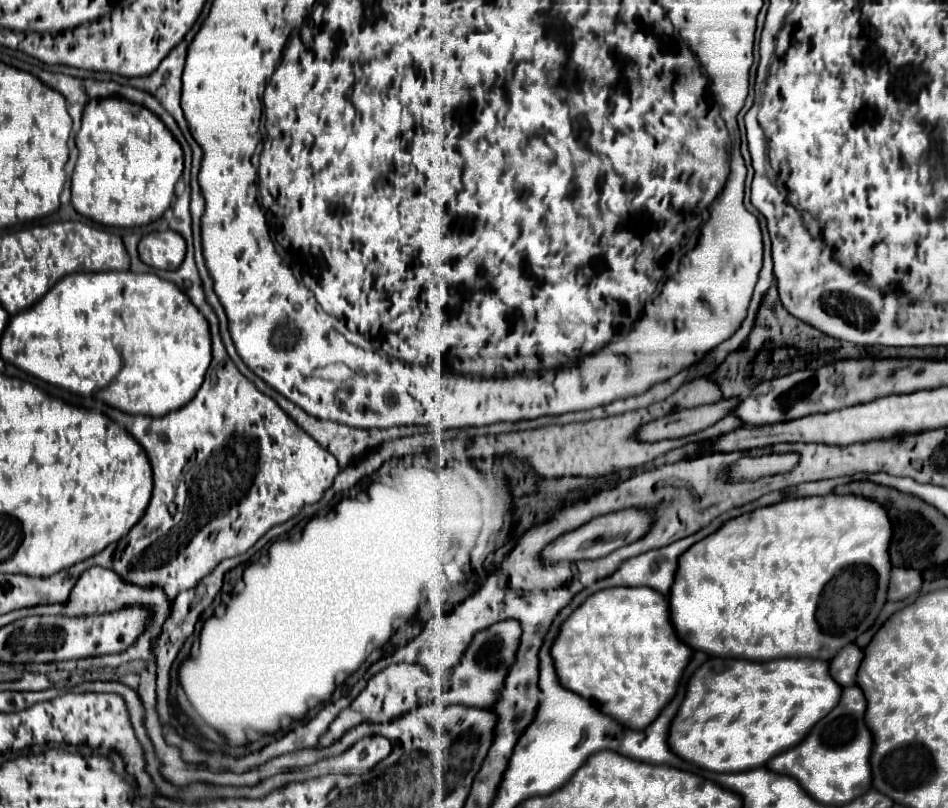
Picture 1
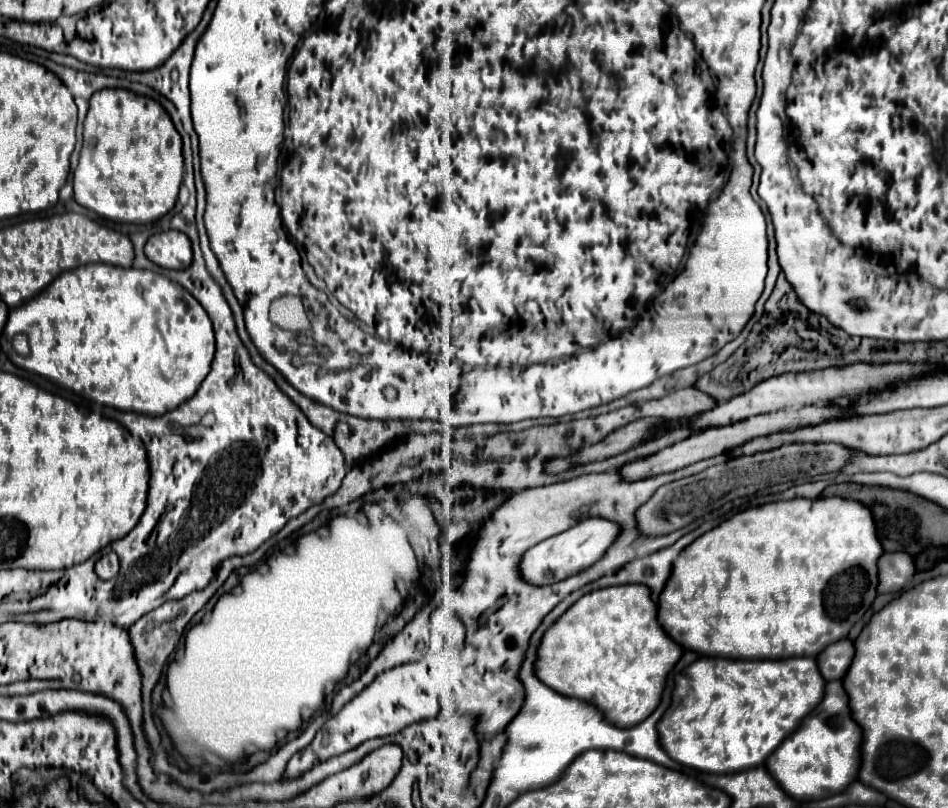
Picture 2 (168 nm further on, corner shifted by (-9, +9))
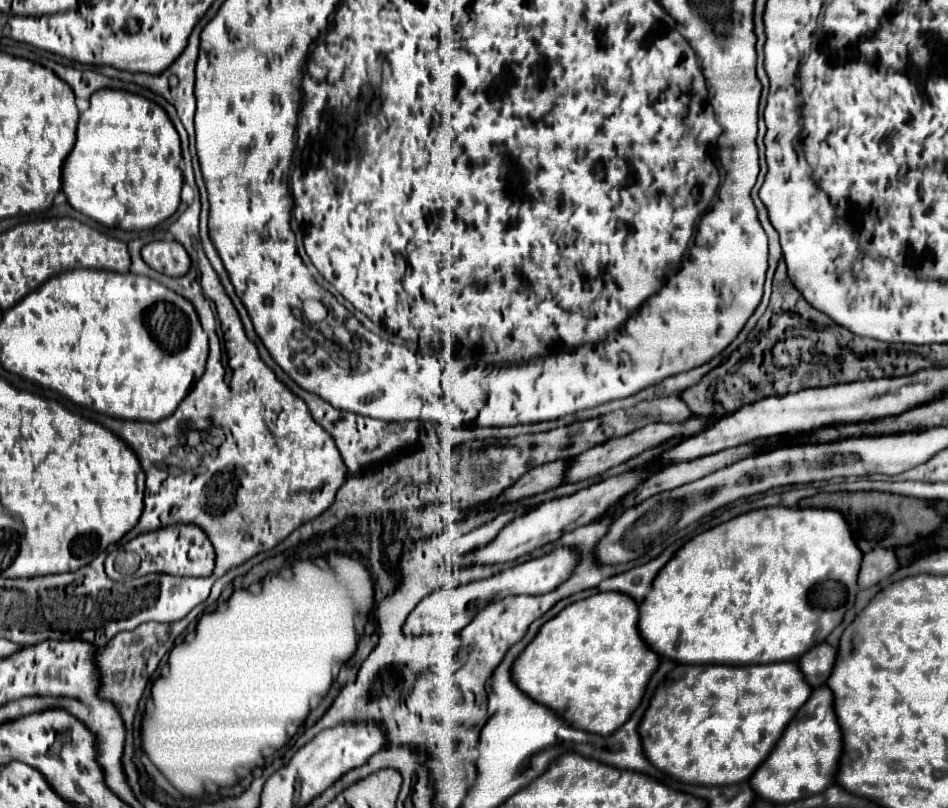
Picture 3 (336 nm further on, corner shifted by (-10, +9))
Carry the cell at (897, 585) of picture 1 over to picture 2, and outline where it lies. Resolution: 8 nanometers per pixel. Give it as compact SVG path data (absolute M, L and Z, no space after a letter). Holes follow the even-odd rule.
M885 553L881 557L879 593L899 593L915 575L915 561L909 553Z

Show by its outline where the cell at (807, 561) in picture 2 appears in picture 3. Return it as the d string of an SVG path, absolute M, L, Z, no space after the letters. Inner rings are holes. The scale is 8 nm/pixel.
M766 507L744 515L738 515L726 523L720 523L684 543L674 557L660 569L652 581L650 591L638 605L638 629L642 641L660 657L666 657L682 665L766 665L780 661L798 661L814 645L824 643L830 631L840 625L844 611L850 609L858 593L858 563L862 561L862 551L854 545L846 519L838 511L822 509L788 509L788 507Z

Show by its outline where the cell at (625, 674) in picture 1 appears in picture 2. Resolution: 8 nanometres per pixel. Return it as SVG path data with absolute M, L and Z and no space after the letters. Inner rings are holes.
M645 585L605 587L583 595L571 605L555 625L551 625L541 641L537 659L537 677L551 689L579 697L599 707L605 719L617 727L633 727L645 721L659 705L669 671L681 659L683 647L675 643L657 621L657 601Z

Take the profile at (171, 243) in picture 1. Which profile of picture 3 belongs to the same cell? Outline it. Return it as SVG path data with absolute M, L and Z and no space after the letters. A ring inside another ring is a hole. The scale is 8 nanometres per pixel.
M152 241L142 247L142 259L154 271L168 277L182 277L190 269L190 257L178 241Z

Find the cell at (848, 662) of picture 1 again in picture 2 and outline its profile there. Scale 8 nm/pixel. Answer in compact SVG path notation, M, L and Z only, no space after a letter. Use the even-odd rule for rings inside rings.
M841 639L821 651L821 659L817 657L817 663L821 663L821 675L827 681L845 677L847 669L851 667L851 661L855 657L855 643L851 639Z

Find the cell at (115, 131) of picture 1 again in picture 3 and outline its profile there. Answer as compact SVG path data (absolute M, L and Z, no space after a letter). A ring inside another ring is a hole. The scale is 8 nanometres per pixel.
M100 89L90 97L90 107L80 115L74 149L62 167L62 193L76 211L100 225L122 231L152 229L172 217L180 205L180 163L180 137L162 107L122 89Z

